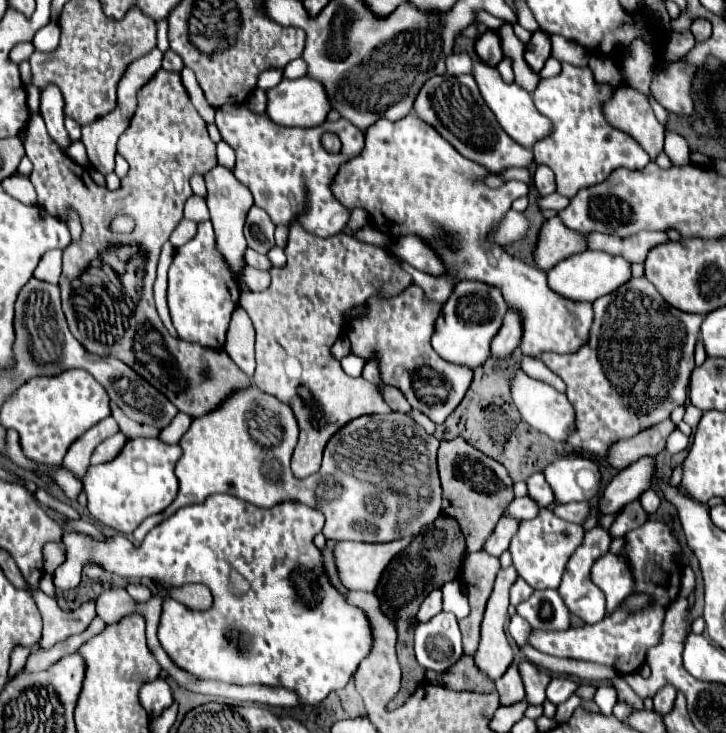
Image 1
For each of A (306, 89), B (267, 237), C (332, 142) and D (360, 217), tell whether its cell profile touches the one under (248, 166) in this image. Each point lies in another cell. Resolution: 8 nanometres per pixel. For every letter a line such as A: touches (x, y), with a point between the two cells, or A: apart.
A: touches (291, 125)
B: touches (266, 212)
C: touches (326, 149)
D: touches (349, 218)

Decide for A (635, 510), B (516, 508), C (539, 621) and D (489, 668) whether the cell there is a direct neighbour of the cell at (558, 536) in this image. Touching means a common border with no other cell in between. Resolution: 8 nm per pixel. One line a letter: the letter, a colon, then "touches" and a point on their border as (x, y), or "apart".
A: apart
B: touches (532, 518)
C: touches (545, 589)
D: touches (516, 570)

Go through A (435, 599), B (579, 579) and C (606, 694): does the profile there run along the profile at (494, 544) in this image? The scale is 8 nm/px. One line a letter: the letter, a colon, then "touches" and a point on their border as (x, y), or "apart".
A: apart
B: apart
C: apart

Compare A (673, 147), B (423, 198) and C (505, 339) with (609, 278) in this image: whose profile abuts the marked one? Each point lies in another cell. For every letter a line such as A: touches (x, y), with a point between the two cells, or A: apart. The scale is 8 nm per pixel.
A: apart
B: touches (562, 295)
C: apart

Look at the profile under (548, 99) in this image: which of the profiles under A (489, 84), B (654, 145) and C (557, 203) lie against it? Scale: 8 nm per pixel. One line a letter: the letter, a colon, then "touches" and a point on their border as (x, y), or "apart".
A: touches (545, 117)
B: touches (621, 129)
C: touches (563, 195)

